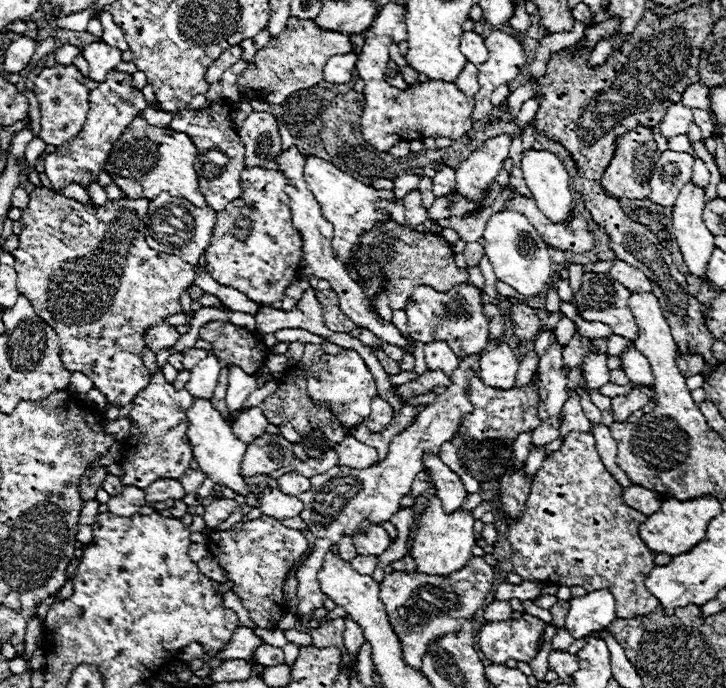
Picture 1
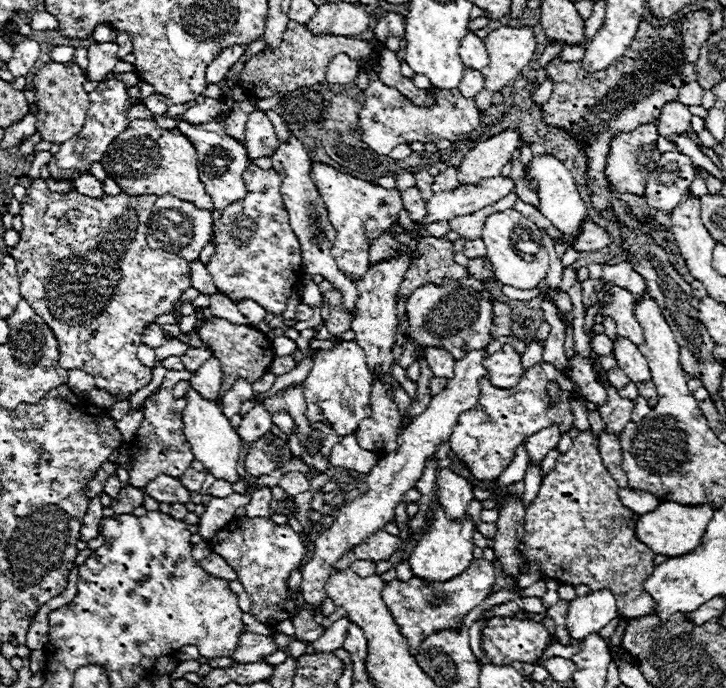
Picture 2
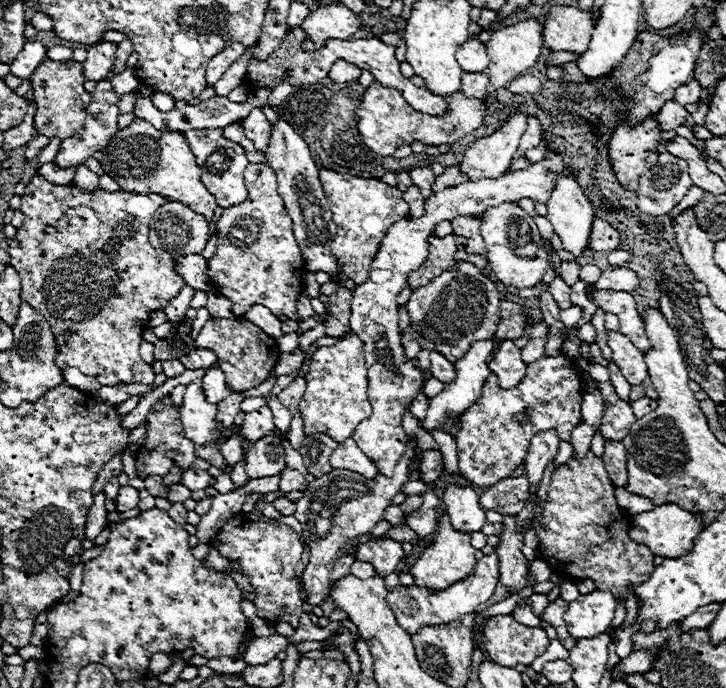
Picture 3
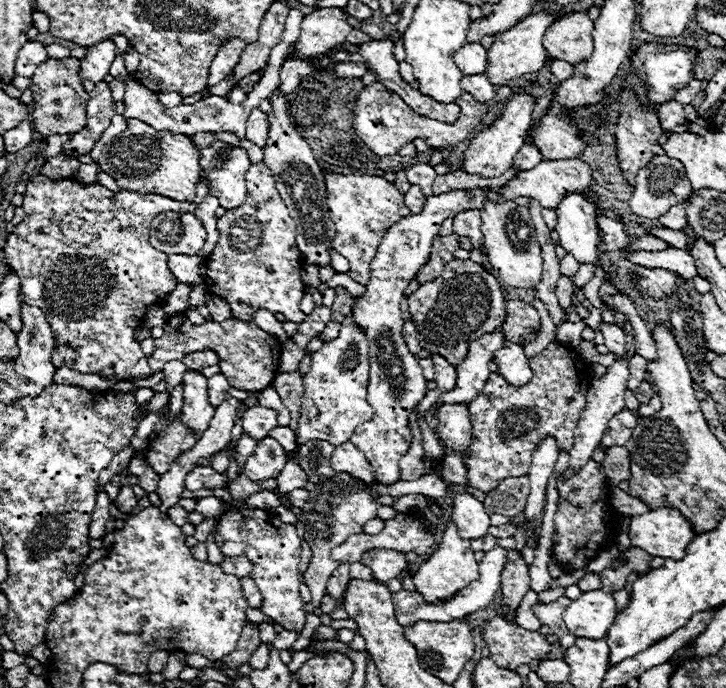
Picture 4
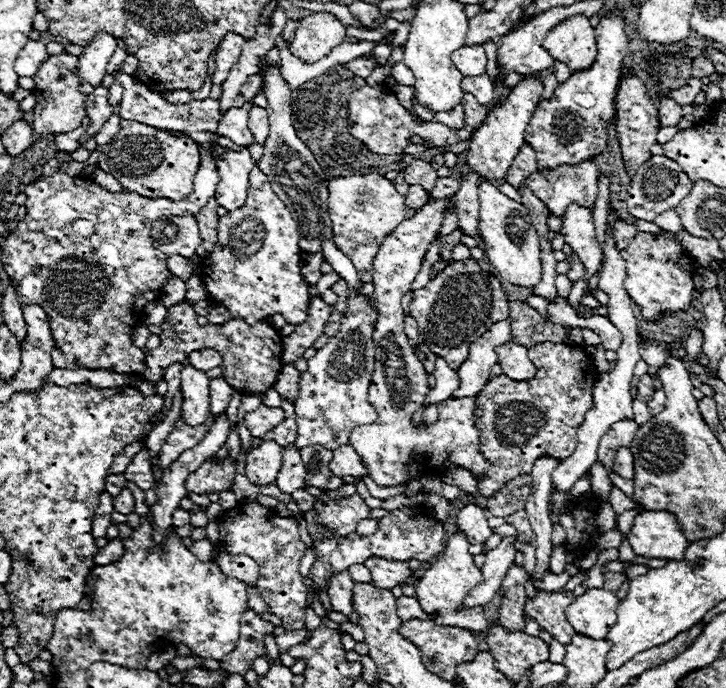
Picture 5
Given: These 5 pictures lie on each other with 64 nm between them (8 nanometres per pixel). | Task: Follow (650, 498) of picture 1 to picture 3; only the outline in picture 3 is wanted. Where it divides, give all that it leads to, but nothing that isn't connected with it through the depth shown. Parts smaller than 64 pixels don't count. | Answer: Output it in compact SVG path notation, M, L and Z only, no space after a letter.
M622 486L616 488L616 502L618 506L628 512L628 516L634 516L634 514L640 514L640 512L648 512L654 508L654 504L644 498L644 496L638 496L638 494L630 494L628 490L624 490Z

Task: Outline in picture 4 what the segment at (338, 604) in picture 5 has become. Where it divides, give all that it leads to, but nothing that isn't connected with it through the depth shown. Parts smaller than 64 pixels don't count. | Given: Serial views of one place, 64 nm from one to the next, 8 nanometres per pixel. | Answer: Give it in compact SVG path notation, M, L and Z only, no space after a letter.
M340 564L330 580L328 580L328 596L342 608L342 598L344 598L344 592L346 592L346 586L348 586L348 580L350 580L350 574L348 574L348 564Z

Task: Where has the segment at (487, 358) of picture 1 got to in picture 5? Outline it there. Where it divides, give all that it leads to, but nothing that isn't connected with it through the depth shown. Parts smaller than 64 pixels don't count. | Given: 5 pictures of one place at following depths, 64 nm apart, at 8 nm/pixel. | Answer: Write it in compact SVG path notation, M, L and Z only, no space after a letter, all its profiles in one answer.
M506 342L496 348L496 354L500 358L502 372L512 378L512 380L530 380L536 374L536 366L528 358L528 348L516 344L516 342Z

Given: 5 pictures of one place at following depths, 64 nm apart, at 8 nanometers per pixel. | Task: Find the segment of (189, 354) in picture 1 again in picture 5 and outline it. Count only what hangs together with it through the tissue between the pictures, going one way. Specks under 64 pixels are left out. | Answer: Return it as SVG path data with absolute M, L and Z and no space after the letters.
M204 348L204 350L192 352L188 356L188 360L190 360L190 364L194 368L200 368L200 370L208 372L210 368L218 368L222 364L222 354L216 352L216 350L212 350L212 348Z

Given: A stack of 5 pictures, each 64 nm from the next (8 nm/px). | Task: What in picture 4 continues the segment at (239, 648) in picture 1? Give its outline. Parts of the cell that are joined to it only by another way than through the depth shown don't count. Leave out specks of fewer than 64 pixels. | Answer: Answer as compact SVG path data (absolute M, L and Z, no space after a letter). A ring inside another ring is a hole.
M284 630L284 632L280 632L280 634L276 636L274 648L278 648L278 650L290 650L292 644L294 644L298 638L300 638L300 632L288 632L288 630ZM262 644L254 654L252 654L252 658L248 660L248 664L254 668L254 670L260 670L260 668L266 668L268 666L268 646L266 644Z

